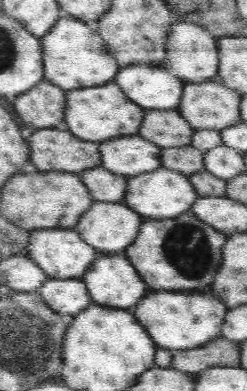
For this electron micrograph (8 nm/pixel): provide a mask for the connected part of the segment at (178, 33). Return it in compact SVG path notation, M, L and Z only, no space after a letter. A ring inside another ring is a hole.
M180 20L170 28L166 42L166 58L163 60L165 66L171 74L185 78L185 82L201 82L209 80L217 74L217 66L220 66L219 49L217 40L211 36L207 28L201 27L201 24L187 24L187 21Z

